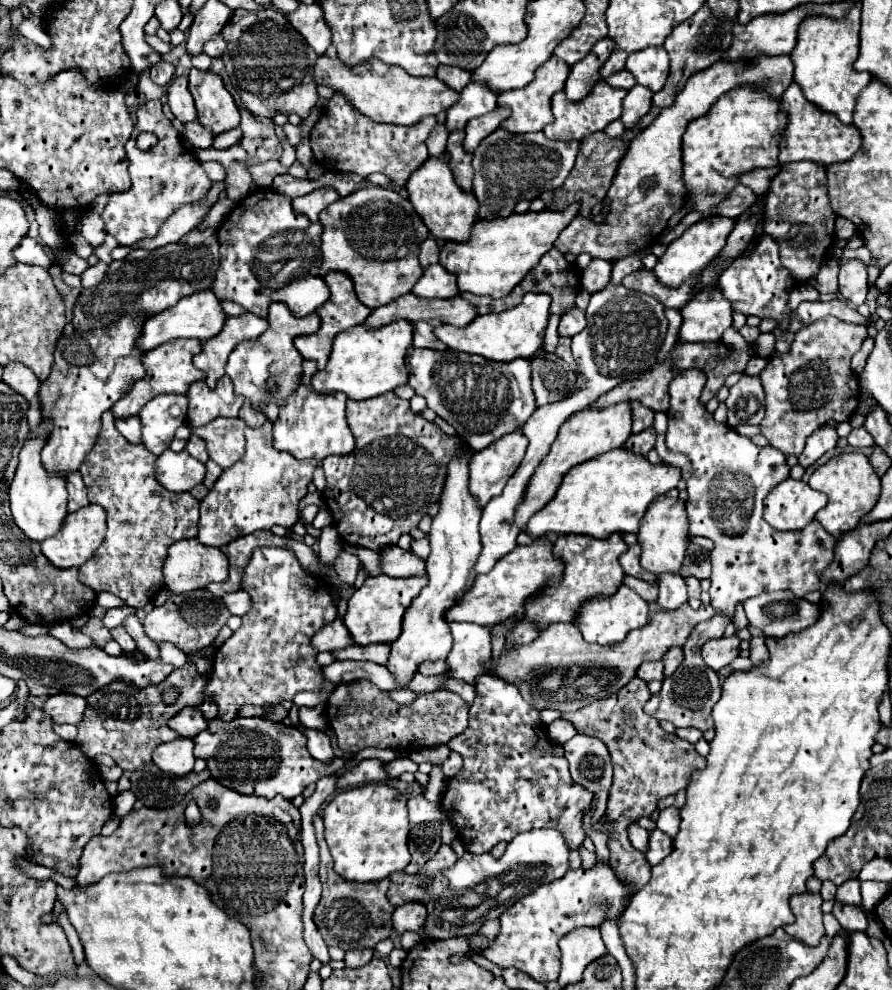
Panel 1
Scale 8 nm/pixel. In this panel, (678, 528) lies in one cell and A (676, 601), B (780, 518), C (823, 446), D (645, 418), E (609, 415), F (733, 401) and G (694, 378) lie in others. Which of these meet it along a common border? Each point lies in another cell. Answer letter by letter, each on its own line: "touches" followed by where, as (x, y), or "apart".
A: touches (666, 574)
B: apart
C: apart
D: apart
E: apart
F: apart
G: touches (687, 520)

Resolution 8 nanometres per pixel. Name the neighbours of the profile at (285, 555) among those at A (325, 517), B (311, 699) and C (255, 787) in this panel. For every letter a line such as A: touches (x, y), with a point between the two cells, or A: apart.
A: apart
B: touches (309, 690)
C: touches (226, 720)

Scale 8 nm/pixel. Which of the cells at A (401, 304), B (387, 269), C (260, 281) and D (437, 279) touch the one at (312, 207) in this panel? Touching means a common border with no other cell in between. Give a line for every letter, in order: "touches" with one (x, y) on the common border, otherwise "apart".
A: apart
B: touches (326, 207)
C: touches (301, 213)
D: apart

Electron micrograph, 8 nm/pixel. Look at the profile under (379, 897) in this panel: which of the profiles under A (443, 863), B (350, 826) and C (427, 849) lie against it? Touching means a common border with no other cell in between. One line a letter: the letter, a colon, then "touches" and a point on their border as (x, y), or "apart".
A: touches (386, 894)
B: touches (333, 861)
C: apart

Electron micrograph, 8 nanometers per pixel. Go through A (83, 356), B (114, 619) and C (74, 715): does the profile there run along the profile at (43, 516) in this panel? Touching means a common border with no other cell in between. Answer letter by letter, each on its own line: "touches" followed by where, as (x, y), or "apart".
A: touches (41, 450)
B: apart
C: apart

